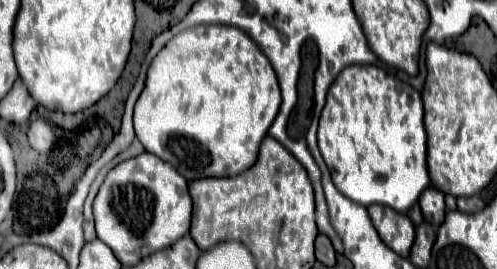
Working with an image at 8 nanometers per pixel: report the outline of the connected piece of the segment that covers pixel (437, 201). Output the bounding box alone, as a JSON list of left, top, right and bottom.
[419,188,445,226]

